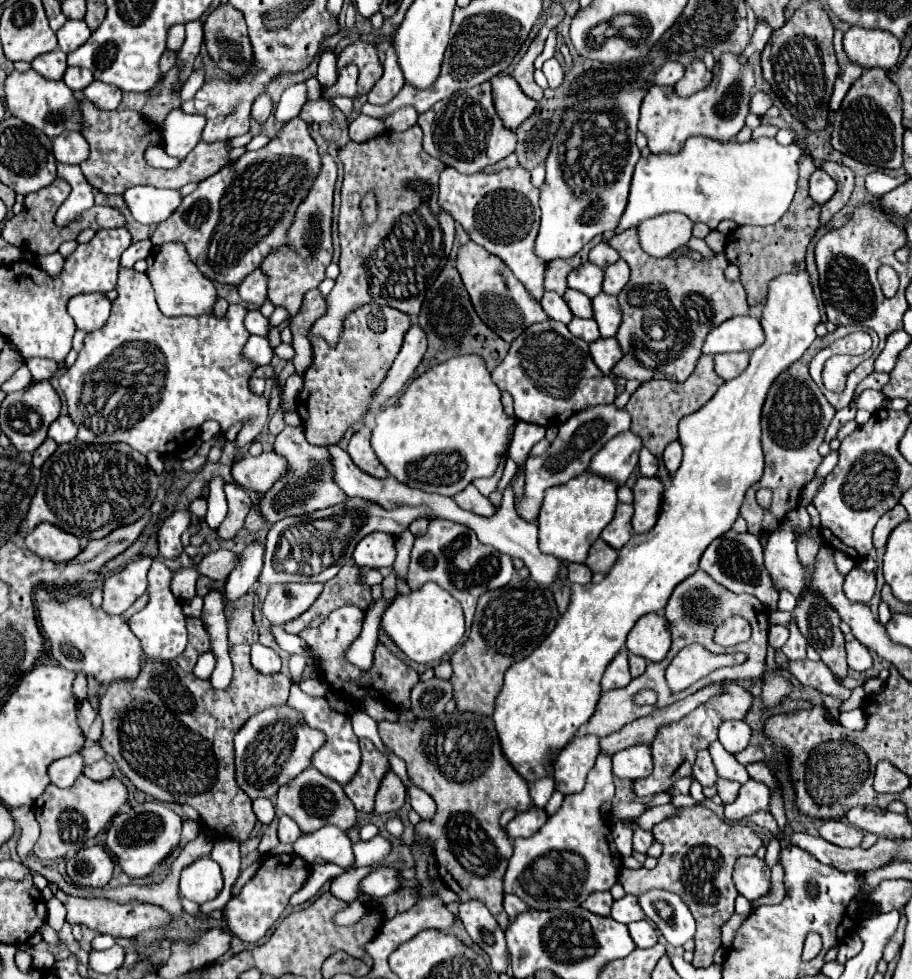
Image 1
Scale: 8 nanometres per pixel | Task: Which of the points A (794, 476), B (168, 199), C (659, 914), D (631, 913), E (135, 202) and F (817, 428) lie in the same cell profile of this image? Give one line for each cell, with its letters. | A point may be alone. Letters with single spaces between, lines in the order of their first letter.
A F
B E
C
D

